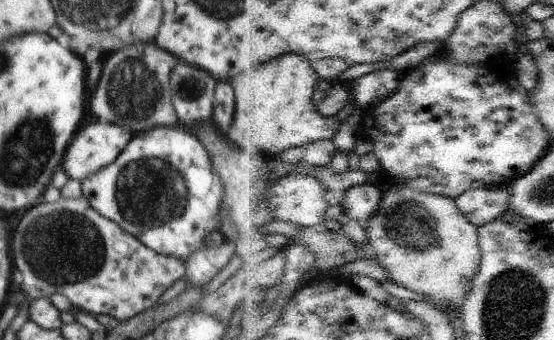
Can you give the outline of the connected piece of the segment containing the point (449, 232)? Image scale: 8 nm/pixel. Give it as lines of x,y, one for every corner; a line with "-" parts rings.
400,186
385,192
380,211
367,223
367,232
372,250
378,262
384,266
389,277
398,285
422,293
443,314
456,307
463,316
464,302
473,289
472,282
480,273
483,251
480,243
480,228
475,226
460,209
456,199
423,191
421,187

